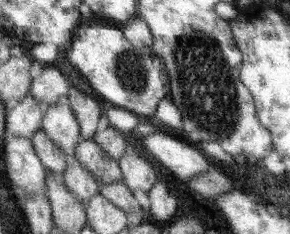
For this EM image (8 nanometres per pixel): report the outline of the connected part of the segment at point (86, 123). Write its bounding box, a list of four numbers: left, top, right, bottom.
[66,82,103,138]

